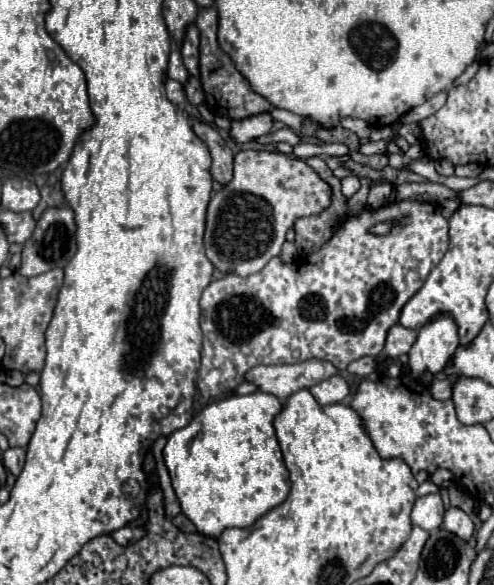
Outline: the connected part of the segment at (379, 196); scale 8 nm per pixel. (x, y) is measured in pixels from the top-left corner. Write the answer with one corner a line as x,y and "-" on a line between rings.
379,181
379,183
369,183
369,197
367,197
367,207
377,209
387,203
389,195
393,193
393,185
389,181

